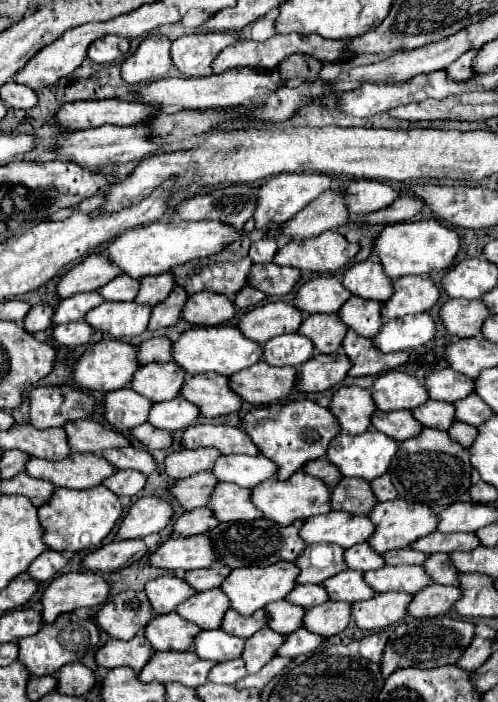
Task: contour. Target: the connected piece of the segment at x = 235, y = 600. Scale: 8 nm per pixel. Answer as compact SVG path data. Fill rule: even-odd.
M275 562L271 566L247 566L247 568L235 568L229 578L223 582L223 592L231 600L231 608L241 612L243 616L251 616L255 610L265 608L269 602L283 600L295 586L295 578L299 576L299 568L295 562Z

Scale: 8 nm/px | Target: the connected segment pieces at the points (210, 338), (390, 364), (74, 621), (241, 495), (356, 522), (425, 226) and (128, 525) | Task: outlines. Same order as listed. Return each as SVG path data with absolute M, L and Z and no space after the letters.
M211 326L211 328L197 328L187 330L173 342L173 360L185 368L185 372L201 374L201 372L215 372L223 376L233 376L235 372L257 364L263 358L263 346L243 336L237 326Z
M353 330L347 332L343 340L343 350L353 362L349 376L379 376L383 372L403 366L409 360L407 352L385 354L379 348L373 348L371 338L357 336Z
M61 614L57 622L45 624L35 636L19 640L19 662L29 668L33 676L57 674L61 666L81 660L89 650L97 650L101 630L93 620L81 620L77 614Z
M231 482L217 484L209 508L221 522L239 522L239 520L249 522L263 518L263 514L251 502L251 488L241 488Z
M333 510L329 514L319 514L305 520L301 538L307 544L313 544L311 540L333 540L333 544L339 544L341 548L351 548L355 544L367 542L373 532L375 528L369 516L355 516Z
M435 218L389 224L375 240L375 252L381 256L383 270L391 280L397 280L397 276L407 274L431 274L449 270L455 264L455 256L459 254L459 250L461 240L457 232Z
M143 496L139 498L123 518L119 528L119 536L123 540L129 538L145 538L147 534L163 530L173 516L173 506L165 498Z

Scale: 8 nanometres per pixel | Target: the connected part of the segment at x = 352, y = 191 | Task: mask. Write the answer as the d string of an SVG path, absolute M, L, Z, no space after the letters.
M353 180L353 182L347 182L343 188L349 190L347 206L353 216L383 210L401 196L399 190L377 180Z

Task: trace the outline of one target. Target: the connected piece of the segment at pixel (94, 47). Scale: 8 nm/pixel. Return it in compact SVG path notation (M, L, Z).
M103 36L101 40L95 40L89 46L89 58L97 64L107 64L107 62L115 62L123 58L121 52L121 36Z

